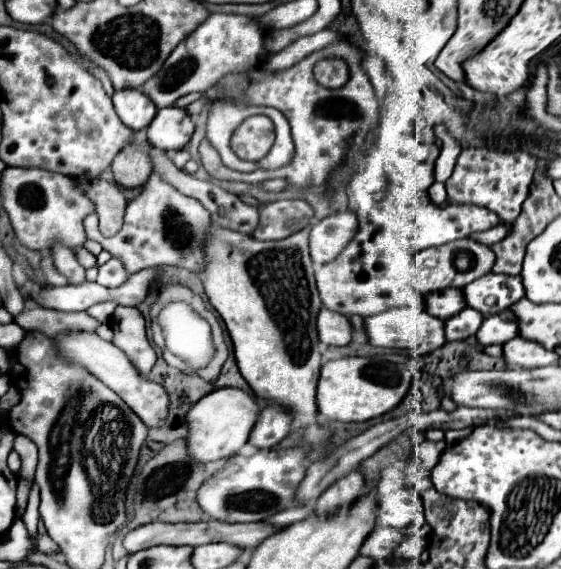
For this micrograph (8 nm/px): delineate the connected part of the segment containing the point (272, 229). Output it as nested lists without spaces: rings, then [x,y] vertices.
[[[278,200],[260,208],[260,224],[254,230],[258,240],[282,240],[304,230],[314,216],[314,210],[304,200]]]

